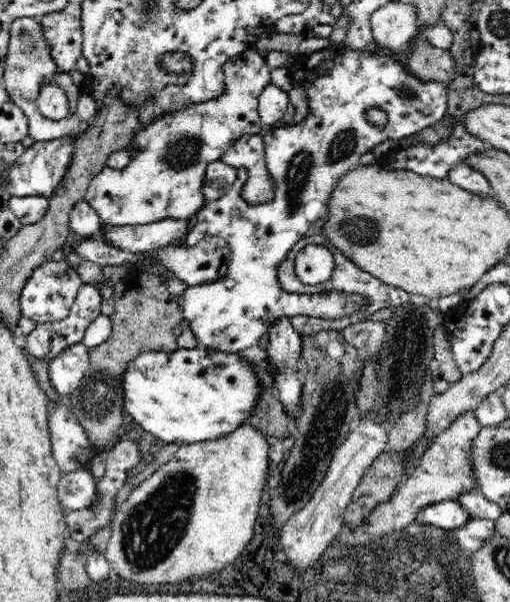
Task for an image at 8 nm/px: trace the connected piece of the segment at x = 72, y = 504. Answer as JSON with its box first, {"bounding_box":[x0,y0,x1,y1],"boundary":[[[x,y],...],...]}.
{"bounding_box":[57,469,96,511],"boundary":[[[87,469],[63,473],[57,484],[57,498],[67,511],[88,507],[96,493],[96,481]]]}

